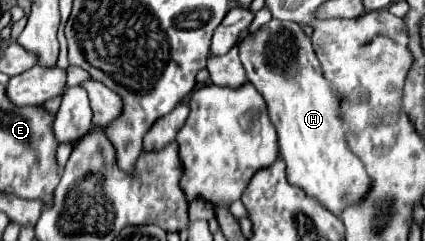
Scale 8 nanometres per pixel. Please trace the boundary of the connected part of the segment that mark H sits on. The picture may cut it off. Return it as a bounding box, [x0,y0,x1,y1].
[239,20,371,216]

